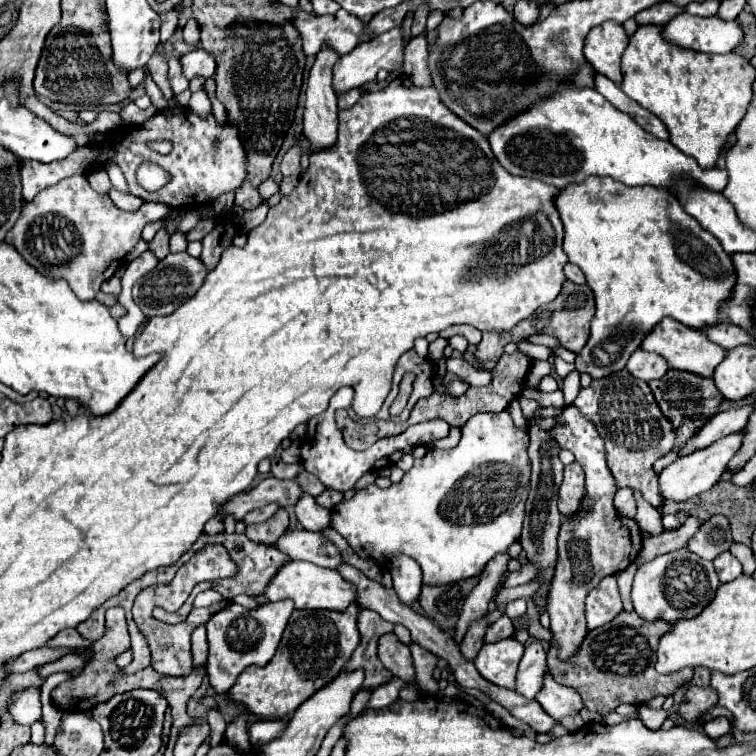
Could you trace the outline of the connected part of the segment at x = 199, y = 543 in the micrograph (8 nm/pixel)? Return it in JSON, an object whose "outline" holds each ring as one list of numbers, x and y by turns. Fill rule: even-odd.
{"outline":[[201,533,201,537,199,537,199,539,193,543,193,547,189,549,189,557,191,557,197,549,201,549,203,545,207,545,207,543,221,543,221,545,225,545,225,547,231,547,231,559,233,559,233,563,237,565,239,571,237,571,233,577,217,579,217,581,213,581,213,583,197,585,197,587,191,591,189,599,183,603,183,607,181,607,179,611,175,611,175,613,167,613,165,609,155,607,153,617,157,617,159,621,165,621,165,623,181,623,181,621,185,621,187,615,189,615,191,609,193,609,193,599,195,599,195,595,197,595,199,591,203,591,203,589,215,589,215,591,219,591,225,599,233,599,237,593,245,593,245,595,263,593,265,585,269,583,269,577,273,577,273,573,275,573,285,561,289,561,289,557,285,557,283,553,279,553,279,549,273,549,273,545,261,545,261,543,249,541,247,535,239,535,239,533,233,533,233,535,227,535,227,533,217,533,217,535]]}

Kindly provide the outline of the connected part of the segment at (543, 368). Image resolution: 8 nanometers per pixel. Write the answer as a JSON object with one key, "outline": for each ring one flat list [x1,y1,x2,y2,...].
{"outline":[[533,361,531,369,529,369,529,375,527,375,527,387,537,387,539,379,549,375,549,373,551,373,549,361]]}

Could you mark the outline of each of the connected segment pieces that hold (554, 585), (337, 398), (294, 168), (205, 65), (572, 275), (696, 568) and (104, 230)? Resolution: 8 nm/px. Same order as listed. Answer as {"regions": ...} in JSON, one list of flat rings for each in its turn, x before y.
{"regions":[[[575,405,563,407,557,417,559,423,549,431,553,441,575,455,575,461,585,469,585,497,581,501,587,511,583,515,567,517,559,531,559,563,555,567,555,577,551,581,547,611,551,615,553,641,559,645,559,657,571,657,581,645,587,627,583,615,583,601,605,575,615,575,629,567,641,551,641,529,633,519,621,517,613,507,613,497,617,485,609,467,605,465,605,445,591,421,587,421]],[[341,387,329,401,329,407,313,417,307,425,307,433,305,437,301,439,301,461,303,461,303,467,313,473,325,487,329,489,337,489,337,491,349,491,353,489,353,485,357,483,357,479,367,473,367,471,373,471,373,469,381,469,385,465,395,465,405,453,411,453,415,447,419,445,427,445,431,441,437,441,437,439,443,439,447,437,449,433,449,423,447,421,425,421,425,423,417,423,417,425,411,425,407,427,403,433,399,435,393,435,393,437,383,437,381,441,373,443,369,449,365,451,353,451,345,445,343,441,343,435,341,431,337,429,337,423,335,421,335,411,337,409,351,409,351,403,353,401,353,389,351,387]],[[295,143,295,145,283,155,283,161,281,161,281,173,283,173,285,177,289,177,289,175,299,175,299,173,301,173,299,159,301,159,301,149,299,149,299,145]],[[201,47,199,49,193,49,189,53,185,53,181,59,181,69,183,69,183,75,187,79,193,79,197,75,203,75,203,77,213,77,215,73,215,61,209,53,205,53]],[[567,263,567,265,565,265,565,277,567,277,569,281,573,281,573,283,579,283,579,285,585,283,585,277,583,277,581,269,579,269,577,265,573,265,573,263]],[[685,547,659,555,653,561,641,565,635,573,631,601,639,617,647,621,665,619,667,623,673,623,681,617,693,617,701,613,701,609,709,605,711,599,715,597,719,585,721,583,715,573,713,561,705,561]],[[75,175,43,189,33,201,25,203,17,225,13,225,5,241,41,275,67,281,79,299,89,301,95,299,101,283,117,271,125,255,141,241,141,229,149,221,163,219,169,211,169,205,161,203,143,203,137,213,123,211,115,207,109,195,93,191,87,177]]]}

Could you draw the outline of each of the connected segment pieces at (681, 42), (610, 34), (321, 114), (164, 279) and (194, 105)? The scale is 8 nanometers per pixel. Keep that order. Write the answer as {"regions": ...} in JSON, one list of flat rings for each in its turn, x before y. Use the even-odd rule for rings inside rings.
{"regions":[[[681,11,671,17,661,35,667,43,701,53,729,53,743,41,737,21,721,21,719,17,697,17]],[[605,21,597,25,585,37,583,55,595,67,595,71,605,73,609,79,621,83,621,57,629,43,623,27,615,21]],[[323,45,321,51,315,57,315,63,309,71,309,85,307,85,307,101,305,101,305,113,303,113,303,133,311,141,311,151,323,149,333,145,337,141,337,97,333,89,333,65,339,61,339,53,331,49,329,45]],[[185,251,183,253,169,253,165,259,159,261,159,265,153,271,143,275,133,285,133,301,141,307,145,317,169,315,199,291,199,287,203,285,207,273,209,271,207,271,205,263,199,257,191,257]],[[199,89,197,93,193,93,193,97,191,97,191,101,189,101,189,109,191,109,195,115,203,117,203,119,211,115,211,101,209,101,209,97,207,97,207,93,205,93,203,89]]]}

